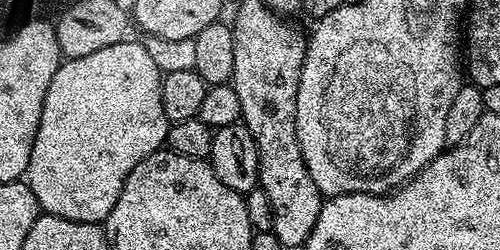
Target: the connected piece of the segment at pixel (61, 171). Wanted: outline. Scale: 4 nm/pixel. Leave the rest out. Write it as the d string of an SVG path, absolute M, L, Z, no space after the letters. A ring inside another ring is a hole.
M135 40L110 44L110 48L101 48L90 56L61 61L44 97L26 175L43 213L97 224L108 219L114 204L118 204L118 196L122 196L126 176L130 176L146 156L167 143L170 123L162 108L161 81L162 69L155 56Z

